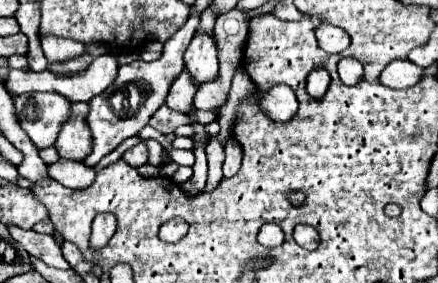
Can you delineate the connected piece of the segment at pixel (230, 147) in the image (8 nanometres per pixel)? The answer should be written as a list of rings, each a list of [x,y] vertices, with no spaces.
[[[227,139],[225,143],[225,161],[223,161],[223,175],[225,177],[231,177],[239,171],[239,165],[241,165],[241,145],[237,143],[237,139]]]

